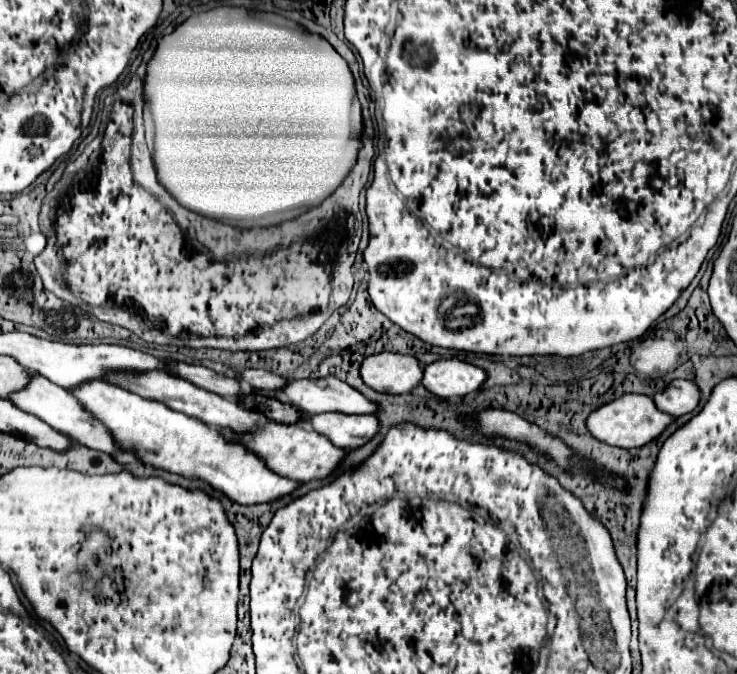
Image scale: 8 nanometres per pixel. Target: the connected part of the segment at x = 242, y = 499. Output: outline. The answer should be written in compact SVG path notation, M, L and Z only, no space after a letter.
M102 381L80 383L68 389L68 393L72 393L76 401L112 433L120 451L134 451L138 459L158 469L166 469L192 479L202 479L240 505L274 501L298 487L296 481L274 475L262 463L262 459L258 459L252 451L240 447L240 443L226 441L220 435L220 429L208 427L206 423L184 413L176 413L164 403L144 399L136 393Z

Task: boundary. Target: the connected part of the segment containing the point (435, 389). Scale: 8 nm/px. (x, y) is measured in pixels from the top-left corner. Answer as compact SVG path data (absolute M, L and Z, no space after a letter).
M440 359L426 365L422 385L434 395L448 399L478 391L486 379L488 373L472 363L460 359Z

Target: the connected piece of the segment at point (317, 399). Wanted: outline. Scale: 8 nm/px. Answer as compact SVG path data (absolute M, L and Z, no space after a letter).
M336 377L320 379L292 379L282 389L278 397L288 401L292 407L304 413L374 413L376 405L370 403L362 393L352 389L348 383Z

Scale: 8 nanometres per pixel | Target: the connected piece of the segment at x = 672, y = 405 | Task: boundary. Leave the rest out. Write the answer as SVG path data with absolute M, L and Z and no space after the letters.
M676 379L664 391L652 395L652 399L660 411L666 411L672 417L680 417L696 409L700 401L700 393L692 381Z

